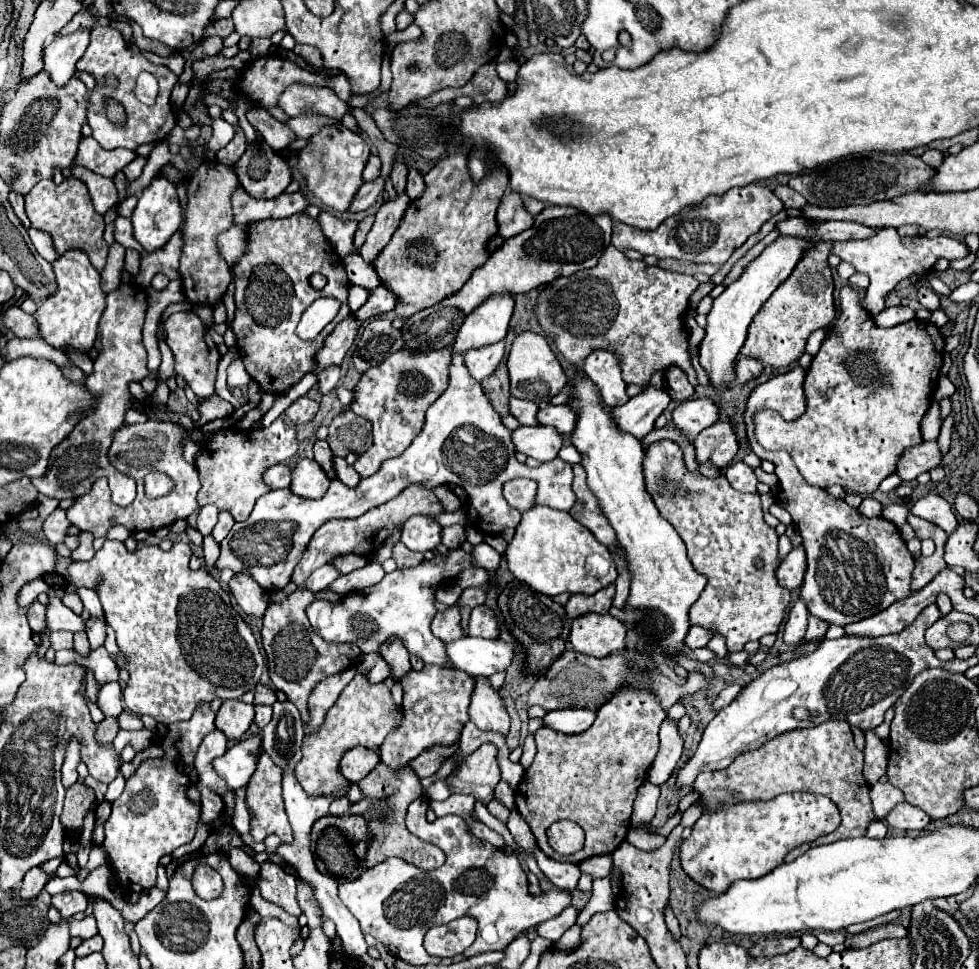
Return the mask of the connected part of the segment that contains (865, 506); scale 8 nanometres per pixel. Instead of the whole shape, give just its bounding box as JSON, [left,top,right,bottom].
[857,498,883,516]

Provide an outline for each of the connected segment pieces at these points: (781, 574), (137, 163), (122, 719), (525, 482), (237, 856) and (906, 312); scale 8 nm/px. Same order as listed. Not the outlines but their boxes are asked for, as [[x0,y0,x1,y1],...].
[[777,546,807,590],[123,156,147,181],[118,711,144,730],[503,478,537,512],[229,848,259,878],[873,306,913,326]]

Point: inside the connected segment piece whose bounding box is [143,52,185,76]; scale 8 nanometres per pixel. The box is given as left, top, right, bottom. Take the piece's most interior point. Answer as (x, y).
(176, 63)

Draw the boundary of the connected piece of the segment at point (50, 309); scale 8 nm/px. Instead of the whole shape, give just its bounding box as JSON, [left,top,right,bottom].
[35,250,105,352]

